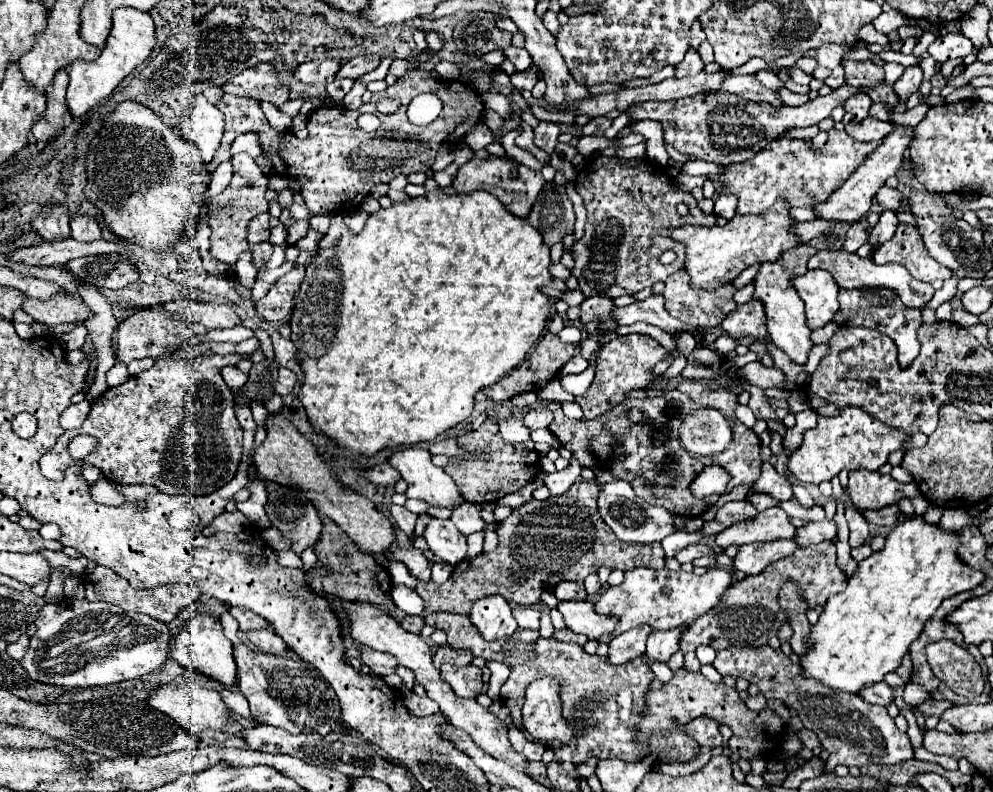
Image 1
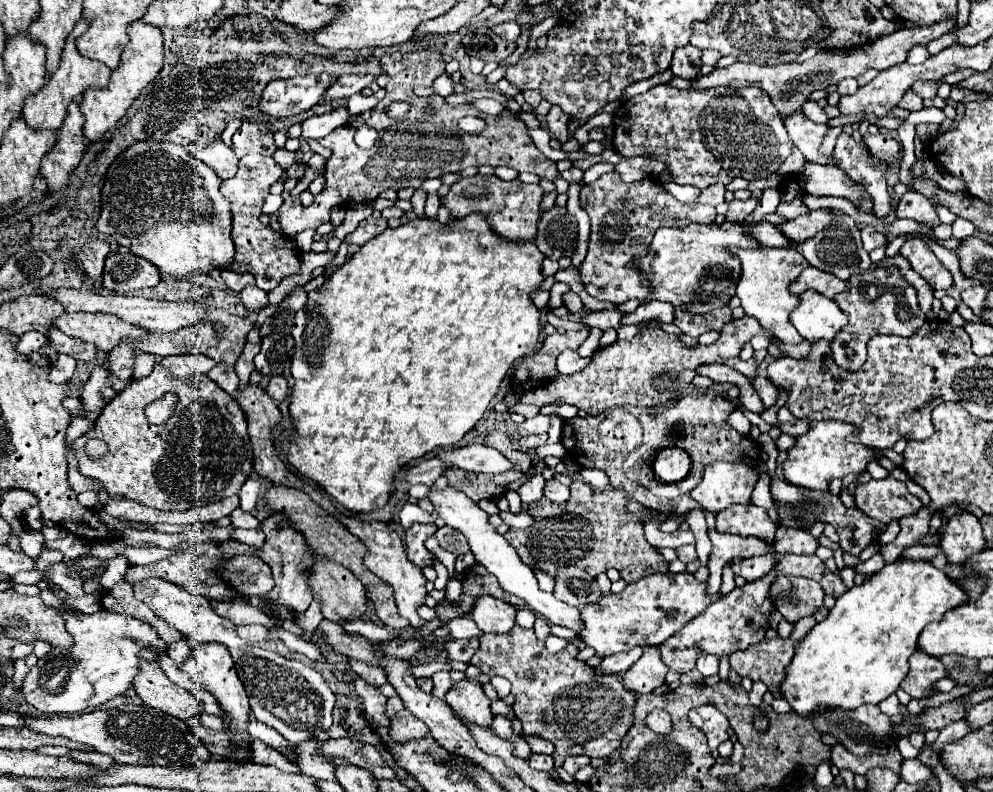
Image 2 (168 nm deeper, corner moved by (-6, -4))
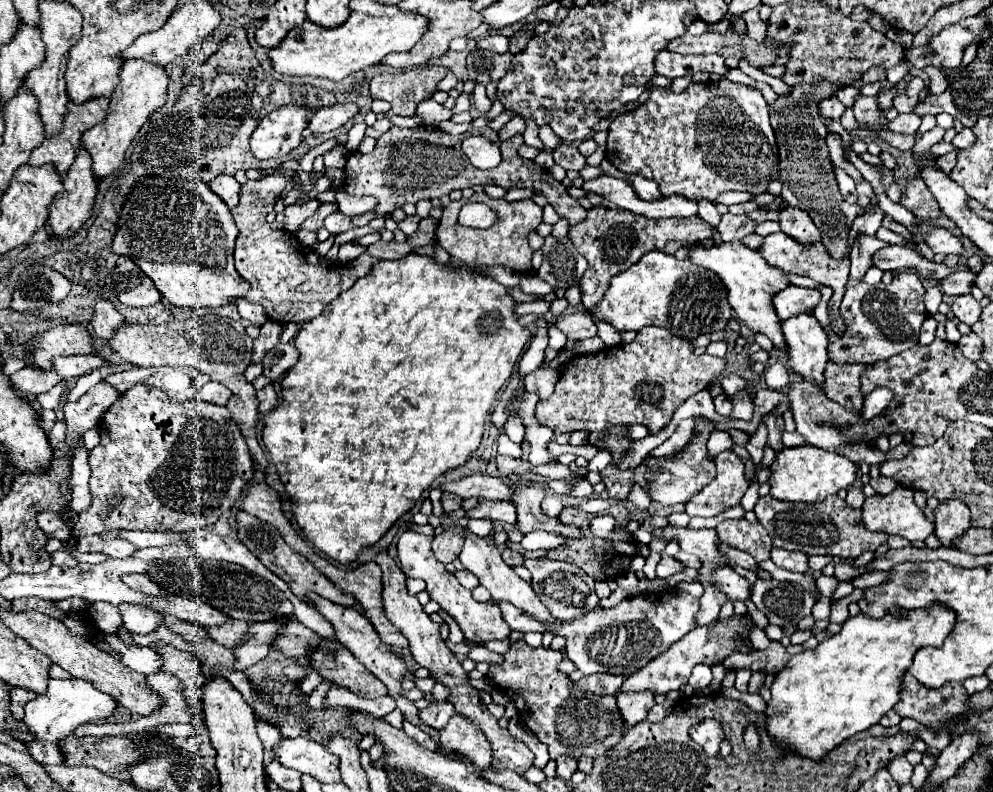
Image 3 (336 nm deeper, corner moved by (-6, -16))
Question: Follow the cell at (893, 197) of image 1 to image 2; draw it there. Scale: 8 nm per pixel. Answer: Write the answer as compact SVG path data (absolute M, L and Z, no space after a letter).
M906 192L900 198L900 204L896 208L896 216L898 218L912 218L912 220L928 224L932 228L936 228L940 224L940 218L936 214L936 206L918 192Z

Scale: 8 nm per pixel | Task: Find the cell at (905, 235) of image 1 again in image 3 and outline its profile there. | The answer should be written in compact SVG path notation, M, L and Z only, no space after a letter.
M954 272L950 276L946 276L940 286L942 286L942 292L948 294L948 296L962 296L962 294L968 294L970 292L970 284L974 282L974 274L972 272Z

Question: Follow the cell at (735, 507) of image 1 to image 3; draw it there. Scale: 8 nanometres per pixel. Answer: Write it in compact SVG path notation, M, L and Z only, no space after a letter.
M746 518L724 520L716 526L716 534L724 544L752 554L758 562L770 558L772 540L762 524L752 524Z

